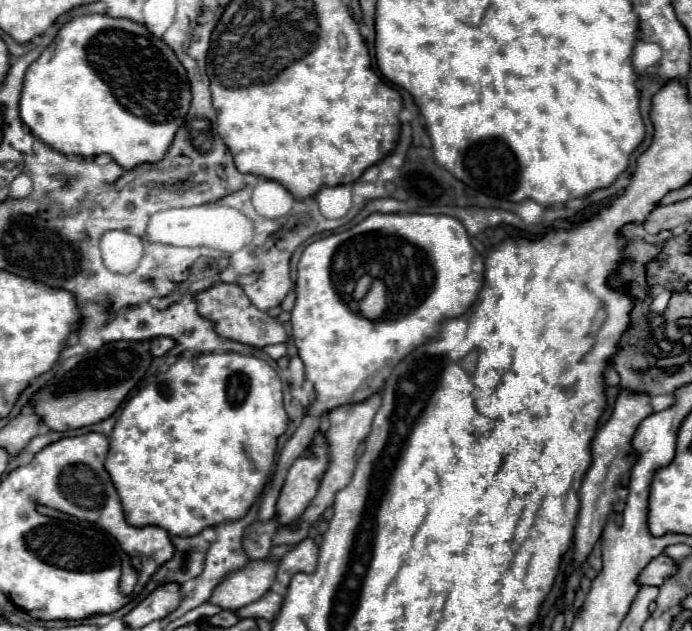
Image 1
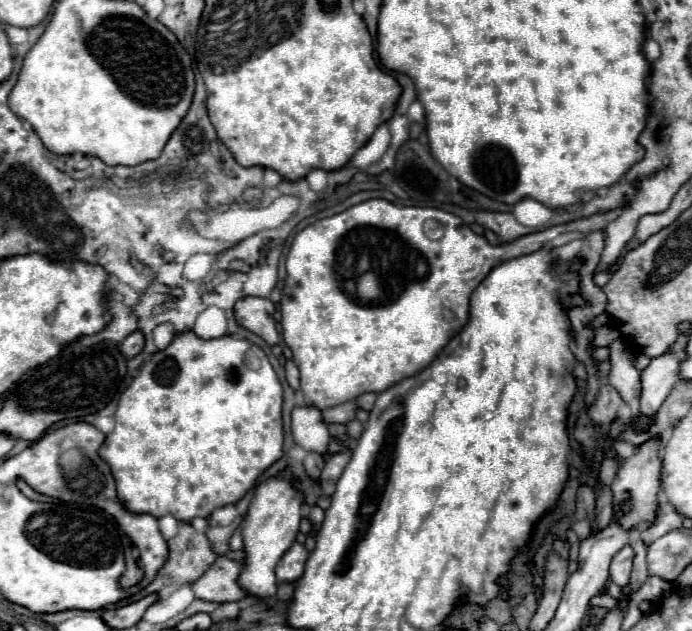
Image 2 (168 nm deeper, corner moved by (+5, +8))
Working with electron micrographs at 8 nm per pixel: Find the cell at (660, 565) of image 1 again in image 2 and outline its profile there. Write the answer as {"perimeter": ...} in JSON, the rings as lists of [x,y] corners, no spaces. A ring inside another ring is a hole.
{"perimeter":[[[624,546],[612,560],[610,564],[610,580],[618,586],[626,586],[630,580],[630,570],[632,570],[632,558],[634,552],[630,546]]]}

